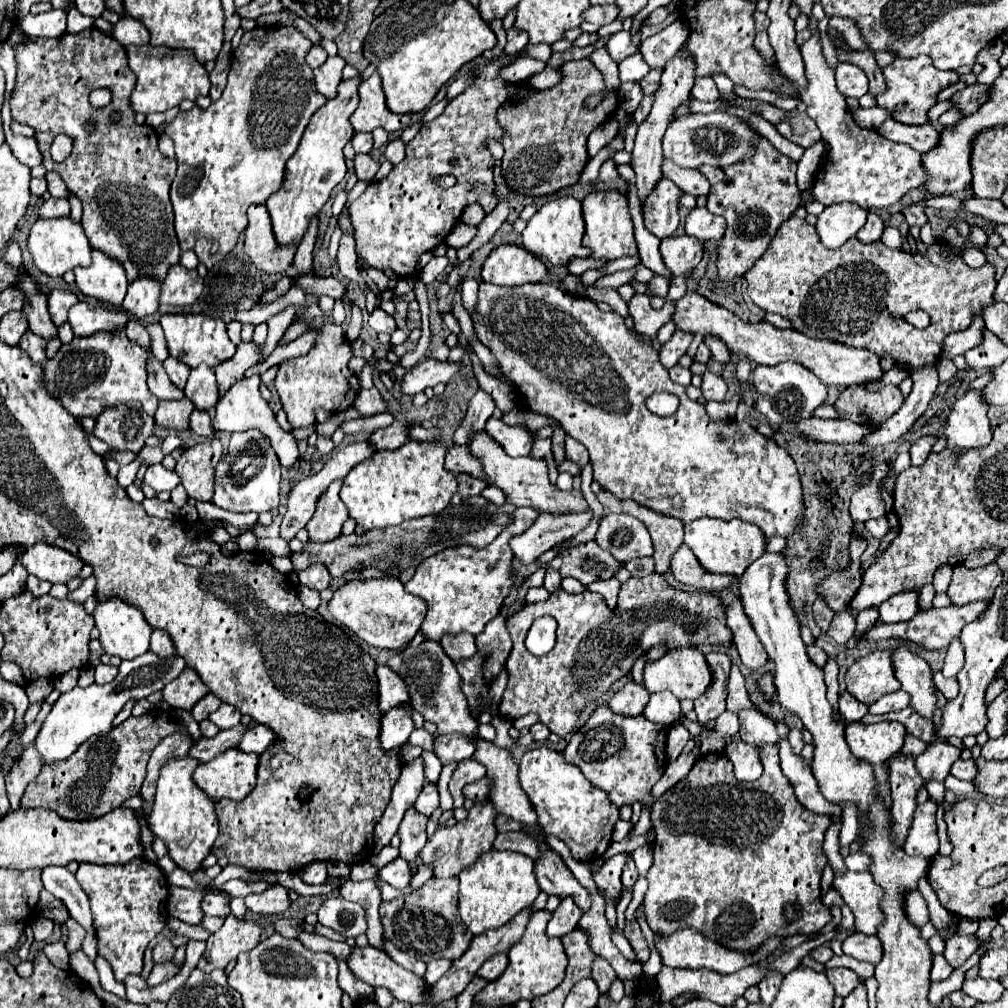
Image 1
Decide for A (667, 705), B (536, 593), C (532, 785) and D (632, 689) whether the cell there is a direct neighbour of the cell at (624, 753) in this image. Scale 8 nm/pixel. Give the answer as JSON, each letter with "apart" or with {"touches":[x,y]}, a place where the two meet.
{"A":{"touches":[655,722]},"B":"apart","C":{"touches":[590,780]},"D":{"touches":[622,715]}}

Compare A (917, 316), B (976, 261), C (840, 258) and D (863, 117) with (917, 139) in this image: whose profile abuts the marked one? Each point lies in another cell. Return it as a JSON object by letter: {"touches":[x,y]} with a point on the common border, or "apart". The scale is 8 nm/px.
{"A":"apart","B":"apart","C":"apart","D":{"touches":[882,123]}}

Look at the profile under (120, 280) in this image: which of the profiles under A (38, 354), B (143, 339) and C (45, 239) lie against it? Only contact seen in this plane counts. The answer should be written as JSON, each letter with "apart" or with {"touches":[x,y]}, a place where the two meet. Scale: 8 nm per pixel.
{"A":"apart","B":"apart","C":{"touches":[85,266]}}

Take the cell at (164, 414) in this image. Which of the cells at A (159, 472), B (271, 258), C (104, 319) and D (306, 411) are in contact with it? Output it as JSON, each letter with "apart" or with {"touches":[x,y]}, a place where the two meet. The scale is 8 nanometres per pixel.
{"A":"apart","B":"apart","C":"apart","D":"apart"}

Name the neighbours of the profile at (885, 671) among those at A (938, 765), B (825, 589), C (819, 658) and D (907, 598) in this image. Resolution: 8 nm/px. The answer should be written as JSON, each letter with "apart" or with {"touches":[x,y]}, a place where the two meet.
{"A":"apart","B":"apart","C":"apart","D":"apart"}

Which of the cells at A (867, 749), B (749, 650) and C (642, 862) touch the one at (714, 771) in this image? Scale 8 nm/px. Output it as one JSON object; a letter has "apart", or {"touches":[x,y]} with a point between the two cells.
{"A":"apart","B":"apart","C":{"touches":[652,859]}}

